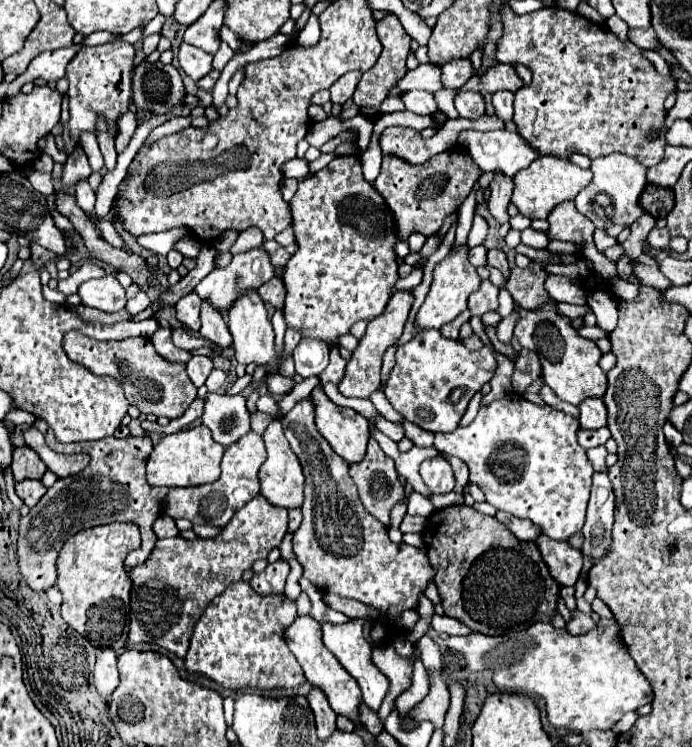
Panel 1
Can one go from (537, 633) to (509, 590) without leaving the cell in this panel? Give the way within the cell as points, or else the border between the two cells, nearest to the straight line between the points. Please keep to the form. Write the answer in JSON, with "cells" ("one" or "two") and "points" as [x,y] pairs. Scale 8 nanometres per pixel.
{"cells":"two","points":[[474,632],[488,636],[499,636],[524,631],[536,622],[551,621]]}

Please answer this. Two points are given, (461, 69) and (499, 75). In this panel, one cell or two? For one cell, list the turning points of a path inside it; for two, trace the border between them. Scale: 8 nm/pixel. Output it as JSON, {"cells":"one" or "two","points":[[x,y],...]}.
{"cells":"two","points":[[455,90],[463,88],[463,85],[465,85],[467,81],[470,81],[471,77],[474,76]]}

